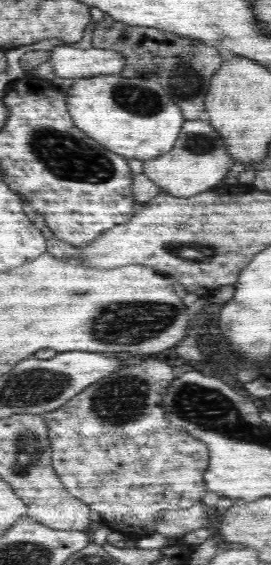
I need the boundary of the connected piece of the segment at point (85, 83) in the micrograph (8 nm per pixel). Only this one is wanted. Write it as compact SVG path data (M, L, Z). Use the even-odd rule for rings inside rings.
M121 73L77 79L64 96L75 126L127 160L145 162L163 156L179 138L186 120L158 82L125 78Z

